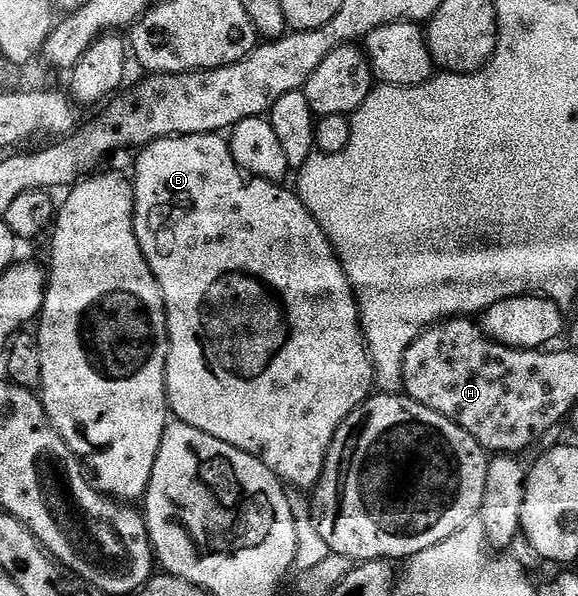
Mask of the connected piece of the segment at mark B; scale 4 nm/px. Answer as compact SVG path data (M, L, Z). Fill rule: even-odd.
M222 135L170 136L169 138L161 138L146 145L136 156L139 157L135 160L135 176L133 175L133 187L135 189L135 233L137 234L137 242L141 246L149 266L161 286L161 294L165 298L165 310L167 311L167 373L165 374L165 382L167 383L167 407L170 415L178 423L188 424L197 430L205 430L205 434L213 434L213 438L217 438L221 442L229 442L229 446L233 446L250 456L255 456L265 466L269 466L269 470L273 470L273 474L279 477L284 485L300 490L314 489L323 473L327 451L333 442L333 434L337 434L341 422L345 422L345 418L349 418L349 414L353 414L353 410L360 408L372 395L373 389L376 387L375 367L371 361L371 351L367 349L367 340L363 337L363 323L359 317L359 304L355 301L355 292L351 289L349 278L345 274L338 256L335 255L335 247L331 244L331 239L327 237L325 230L321 230L317 218L313 218L313 214L309 214L309 210L303 205L299 195L292 191L292 189L290 192L289 189L282 188L284 186L282 183L273 180L260 180L259 177L250 174L245 175L243 169L239 167L239 163L233 158L230 143Z

